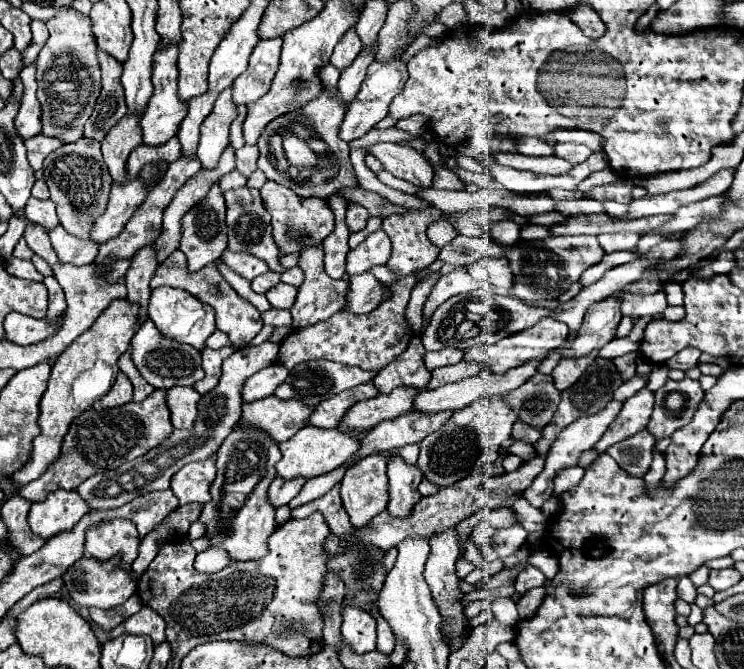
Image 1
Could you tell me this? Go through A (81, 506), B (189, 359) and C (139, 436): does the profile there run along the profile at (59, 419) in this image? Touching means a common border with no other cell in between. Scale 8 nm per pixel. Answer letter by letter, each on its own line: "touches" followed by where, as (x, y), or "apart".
A: apart
B: touches (133, 336)
C: touches (60, 449)

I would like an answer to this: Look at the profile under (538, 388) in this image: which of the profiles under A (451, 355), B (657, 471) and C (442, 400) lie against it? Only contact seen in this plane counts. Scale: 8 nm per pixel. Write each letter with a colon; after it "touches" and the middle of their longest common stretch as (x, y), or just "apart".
A: apart
B: apart
C: touches (521, 385)

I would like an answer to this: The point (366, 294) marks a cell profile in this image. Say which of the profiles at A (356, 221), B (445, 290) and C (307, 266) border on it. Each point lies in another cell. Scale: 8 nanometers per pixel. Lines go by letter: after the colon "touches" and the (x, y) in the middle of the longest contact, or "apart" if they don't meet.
A: apart
B: apart
C: touches (344, 295)

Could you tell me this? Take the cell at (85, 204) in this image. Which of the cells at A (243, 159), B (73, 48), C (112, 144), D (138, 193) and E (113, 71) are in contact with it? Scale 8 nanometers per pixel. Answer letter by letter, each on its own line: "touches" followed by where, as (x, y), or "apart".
A: apart
B: touches (74, 140)
C: touches (105, 163)
D: touches (100, 214)
E: touches (91, 138)

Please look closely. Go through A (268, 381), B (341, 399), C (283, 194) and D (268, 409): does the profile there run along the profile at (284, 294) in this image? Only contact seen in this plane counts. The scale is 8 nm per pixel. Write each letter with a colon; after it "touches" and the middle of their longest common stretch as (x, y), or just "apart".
A: apart
B: apart
C: apart
D: apart

